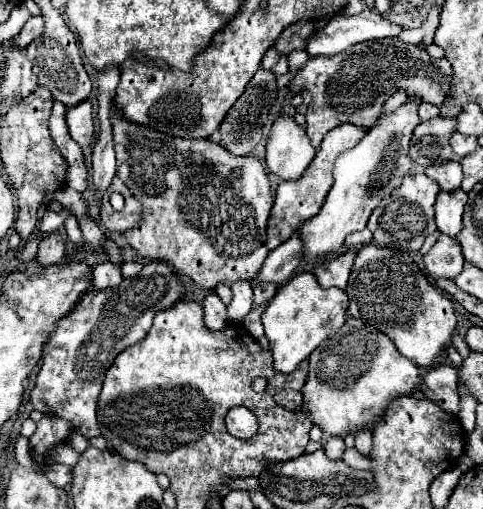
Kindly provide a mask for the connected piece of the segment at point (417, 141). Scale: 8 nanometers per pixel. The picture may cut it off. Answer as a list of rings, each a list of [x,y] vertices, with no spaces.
[[[431,118],[421,122],[413,130],[411,138],[411,158],[421,166],[437,166],[441,162],[453,160],[453,150],[449,138],[457,130],[457,120],[451,118]]]

